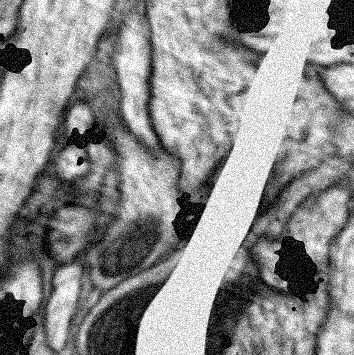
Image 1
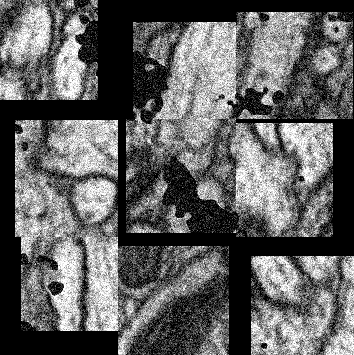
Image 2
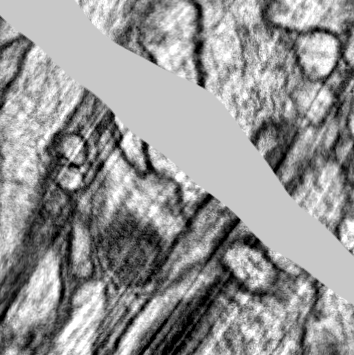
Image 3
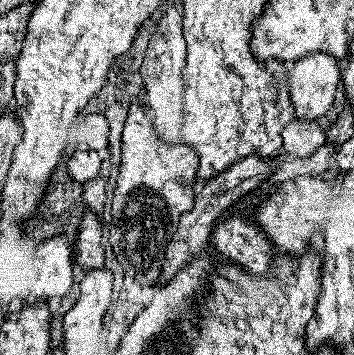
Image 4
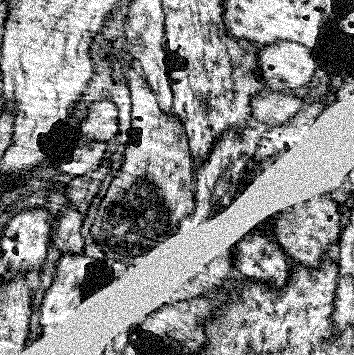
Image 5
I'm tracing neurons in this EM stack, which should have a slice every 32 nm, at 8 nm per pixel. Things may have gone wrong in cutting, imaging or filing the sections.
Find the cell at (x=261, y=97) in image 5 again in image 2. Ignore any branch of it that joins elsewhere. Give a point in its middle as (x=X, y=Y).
(x=201, y=125)

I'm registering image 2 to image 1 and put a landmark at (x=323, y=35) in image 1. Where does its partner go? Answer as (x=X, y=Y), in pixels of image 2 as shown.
(x=87, y=146)

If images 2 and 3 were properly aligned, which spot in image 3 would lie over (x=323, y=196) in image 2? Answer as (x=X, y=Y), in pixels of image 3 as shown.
(x=211, y=214)

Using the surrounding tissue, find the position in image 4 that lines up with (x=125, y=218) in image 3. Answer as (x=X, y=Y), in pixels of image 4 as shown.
(x=142, y=195)

